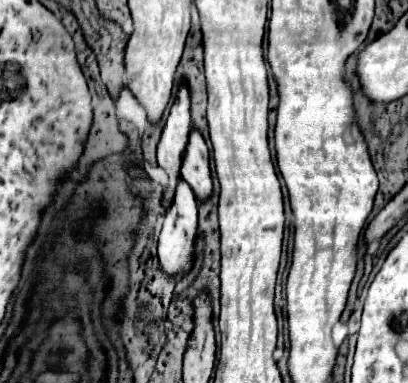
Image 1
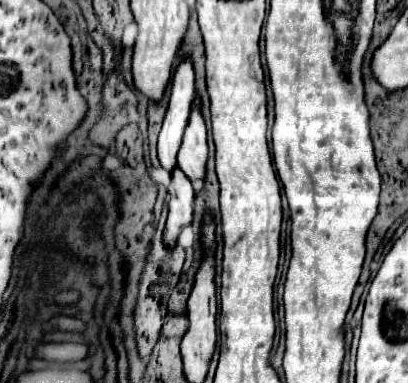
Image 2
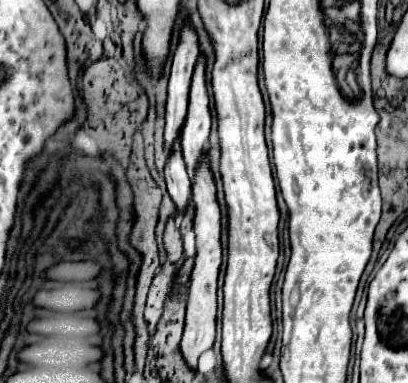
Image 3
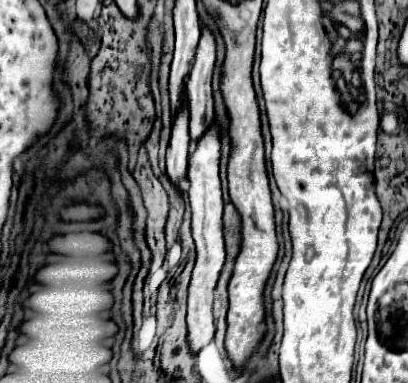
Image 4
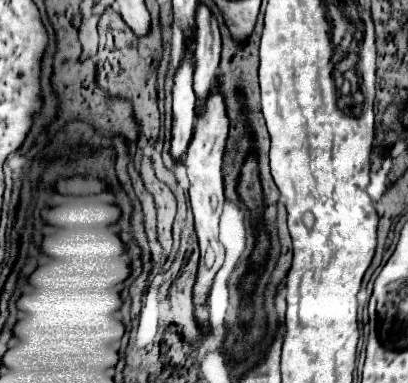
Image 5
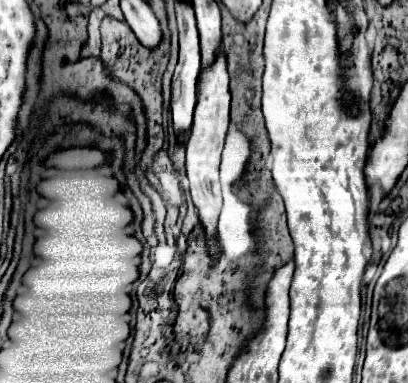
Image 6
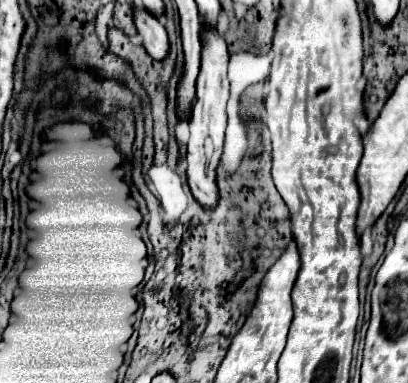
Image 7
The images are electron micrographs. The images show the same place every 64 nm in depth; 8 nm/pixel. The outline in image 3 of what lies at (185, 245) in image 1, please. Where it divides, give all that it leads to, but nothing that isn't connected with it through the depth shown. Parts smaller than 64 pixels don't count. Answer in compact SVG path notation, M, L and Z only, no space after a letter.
M178 136L172 144L172 150L170 150L170 156L168 156L168 162L166 162L166 168L164 168L164 178L166 178L166 184L168 184L168 192L172 196L172 200L176 202L178 210L184 212L188 202L190 202L190 176L186 172L186 164L184 164L184 158L182 158L182 136Z

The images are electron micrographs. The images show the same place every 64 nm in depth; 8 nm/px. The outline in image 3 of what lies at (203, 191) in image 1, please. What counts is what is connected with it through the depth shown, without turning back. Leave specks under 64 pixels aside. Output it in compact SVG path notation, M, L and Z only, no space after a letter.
M200 54L190 82L188 114L182 128L184 162L190 174L196 168L196 158L200 158L200 152L204 152L208 144L210 126L212 126L212 112L210 112L210 96L206 88L206 56Z

